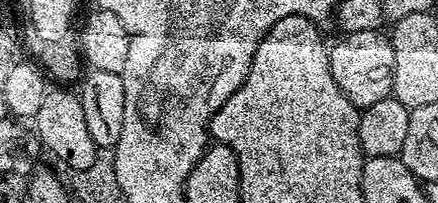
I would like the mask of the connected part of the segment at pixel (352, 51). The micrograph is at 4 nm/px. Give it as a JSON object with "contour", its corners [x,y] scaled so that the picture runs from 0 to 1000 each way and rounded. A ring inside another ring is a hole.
{"contour":[[[820,148],[790,158],[776,187],[758,202],[751,246],[756,305],[756,384],[783,463],[817,532],[856,522],[856,502],[874,502],[874,483],[897,463],[897,369],[902,365],[902,246],[897,202],[870,148]]]}

